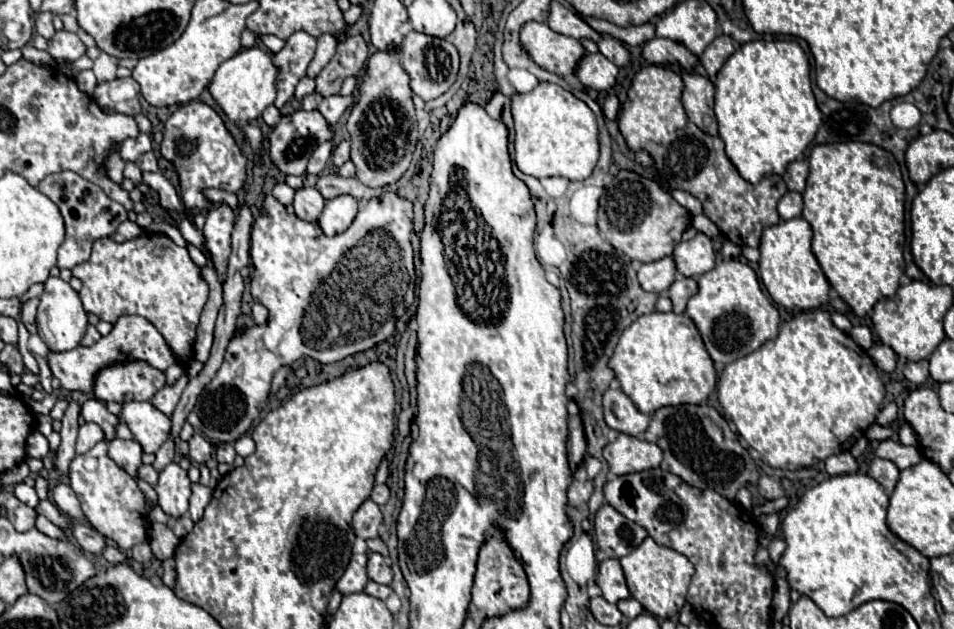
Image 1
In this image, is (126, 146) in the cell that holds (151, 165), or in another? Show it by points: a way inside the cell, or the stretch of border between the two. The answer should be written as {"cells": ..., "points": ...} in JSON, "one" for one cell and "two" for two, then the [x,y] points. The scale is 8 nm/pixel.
{"cells":"two","points":[[136,162],[145,153],[148,153],[149,151],[152,151],[154,149]]}

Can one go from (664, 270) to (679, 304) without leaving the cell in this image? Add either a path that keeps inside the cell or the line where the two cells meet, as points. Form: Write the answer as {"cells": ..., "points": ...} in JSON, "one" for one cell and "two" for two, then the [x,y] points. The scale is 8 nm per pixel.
{"cells":"two","points":[[667,294],[668,290],[671,288],[671,285],[675,282],[675,279],[679,275]]}

